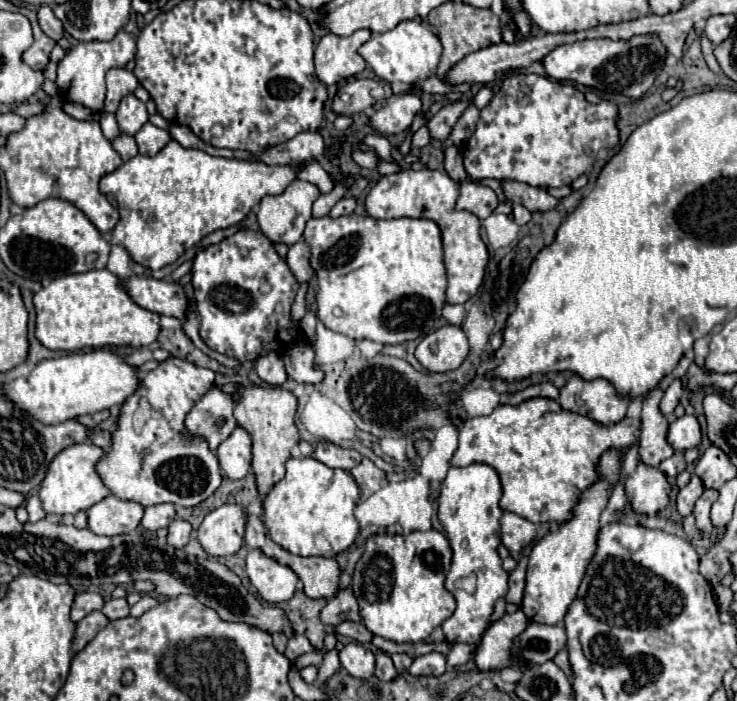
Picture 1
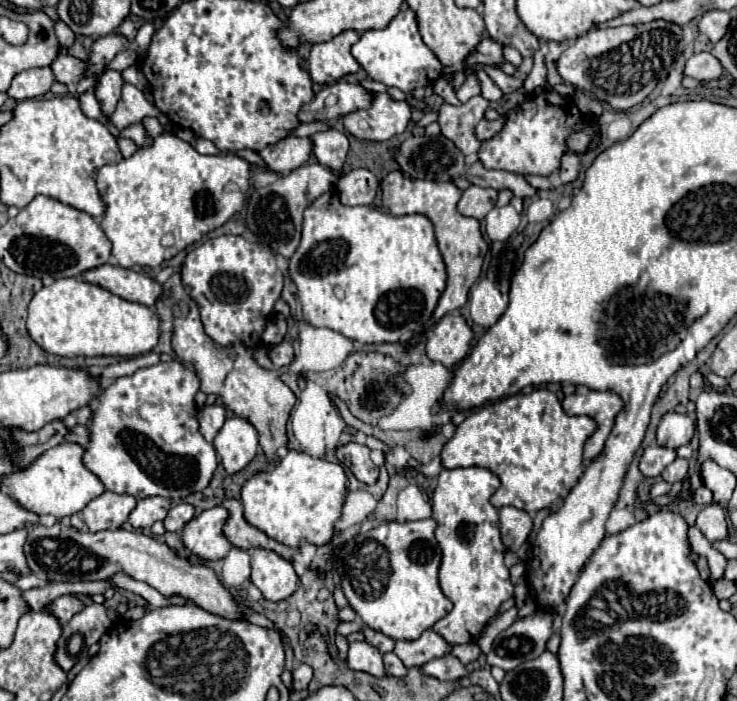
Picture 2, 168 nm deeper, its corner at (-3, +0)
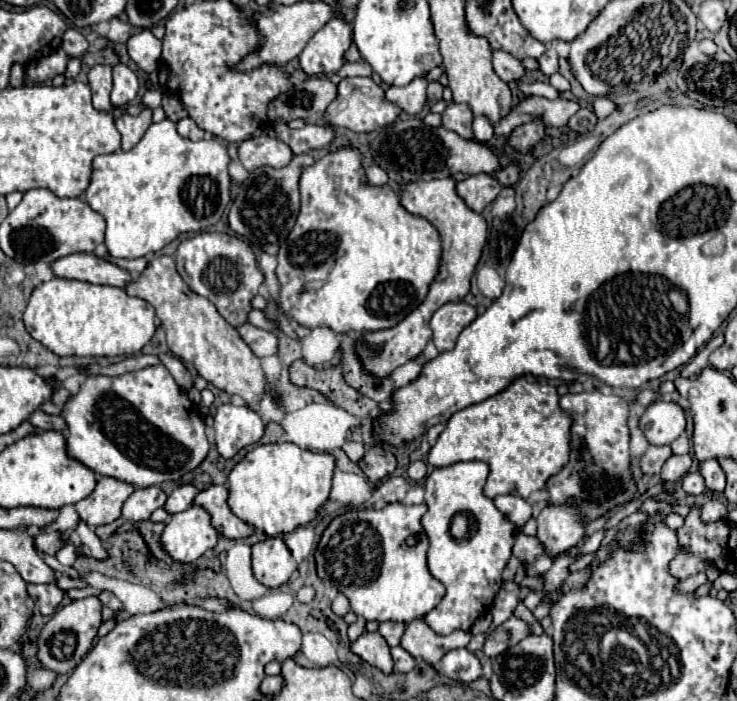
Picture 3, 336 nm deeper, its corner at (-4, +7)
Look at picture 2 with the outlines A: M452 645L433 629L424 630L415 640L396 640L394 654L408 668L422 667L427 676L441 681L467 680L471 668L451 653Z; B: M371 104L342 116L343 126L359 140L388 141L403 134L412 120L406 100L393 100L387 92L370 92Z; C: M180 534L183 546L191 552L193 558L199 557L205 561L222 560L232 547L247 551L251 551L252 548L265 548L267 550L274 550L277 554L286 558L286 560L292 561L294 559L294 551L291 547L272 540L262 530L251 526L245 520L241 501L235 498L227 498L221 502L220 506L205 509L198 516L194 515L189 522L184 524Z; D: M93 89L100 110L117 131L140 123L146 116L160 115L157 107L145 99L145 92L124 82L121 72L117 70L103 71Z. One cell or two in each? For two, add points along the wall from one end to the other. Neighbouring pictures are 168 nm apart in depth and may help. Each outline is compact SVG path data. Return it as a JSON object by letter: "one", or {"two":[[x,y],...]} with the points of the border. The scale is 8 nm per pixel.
{"A":{"two":[[450,653],[435,657],[421,666]]},"B":"one","C":{"two":[[220,506],[227,513],[223,520],[222,532],[232,546]]},"D":{"two":[[124,82],[117,101],[110,119]]}}

